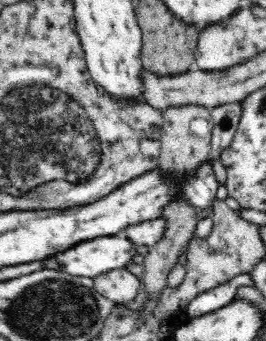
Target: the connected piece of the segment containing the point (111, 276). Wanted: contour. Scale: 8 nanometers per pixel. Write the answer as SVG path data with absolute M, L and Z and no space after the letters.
M114 269L92 278L94 289L113 303L133 301L140 290L141 280L128 269Z

